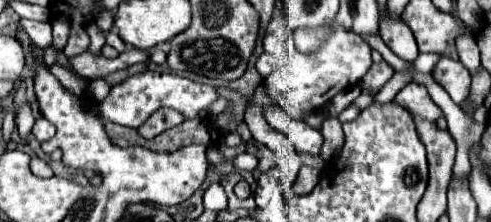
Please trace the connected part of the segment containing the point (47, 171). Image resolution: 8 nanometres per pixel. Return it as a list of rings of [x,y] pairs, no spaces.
[[[39,157],[31,159],[31,171],[33,171],[33,175],[39,175],[39,177],[53,177],[51,165]]]

